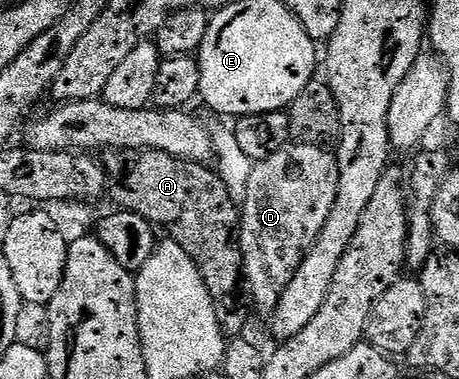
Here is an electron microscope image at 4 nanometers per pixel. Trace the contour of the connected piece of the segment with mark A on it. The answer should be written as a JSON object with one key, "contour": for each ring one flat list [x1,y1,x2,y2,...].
{"contour":[[113,150,104,158,107,159,102,159,101,165,107,171,109,198,111,194,115,206,120,211,136,213,155,228,168,226,171,229,170,241,181,244,181,248,189,252,205,280,205,288,209,288,213,308,217,312,217,324,224,338,232,340,240,337,247,326,247,310,249,314,248,303,238,298,243,282,243,253,239,247,241,210,222,183,219,173,210,165,174,158,160,150]]}

